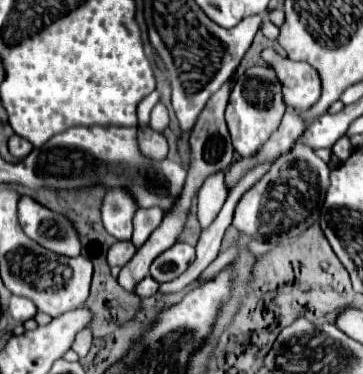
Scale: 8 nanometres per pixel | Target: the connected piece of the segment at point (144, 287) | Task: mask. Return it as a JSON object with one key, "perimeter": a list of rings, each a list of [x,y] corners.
{"perimeter":[[[146,277],[140,285],[136,285],[136,295],[138,297],[150,297],[150,295],[154,295],[158,291],[158,283],[152,279],[152,277]]]}

